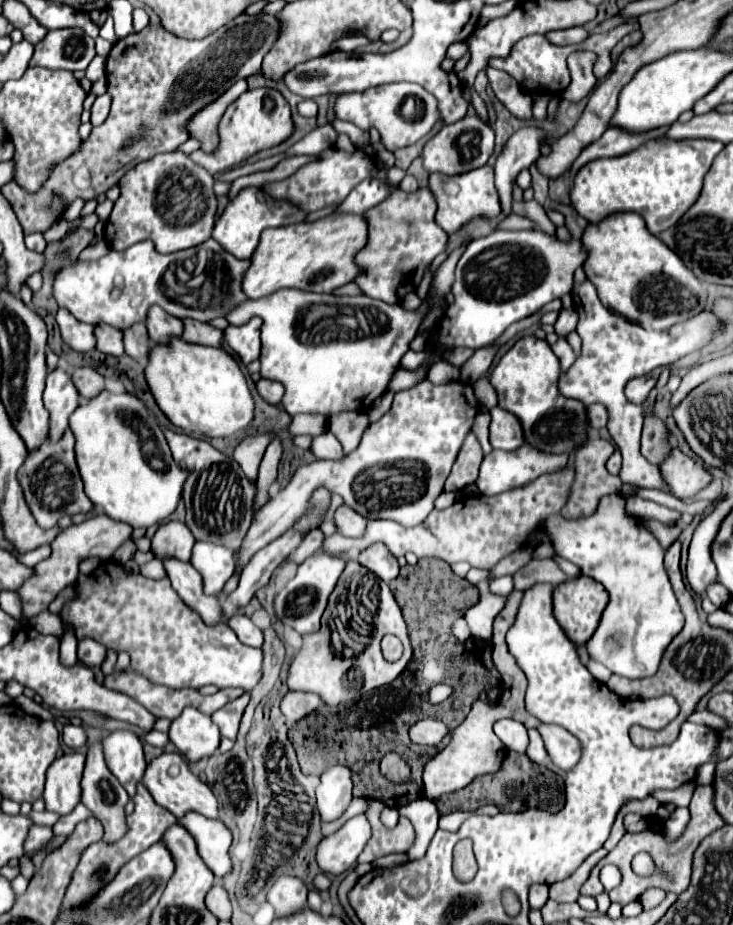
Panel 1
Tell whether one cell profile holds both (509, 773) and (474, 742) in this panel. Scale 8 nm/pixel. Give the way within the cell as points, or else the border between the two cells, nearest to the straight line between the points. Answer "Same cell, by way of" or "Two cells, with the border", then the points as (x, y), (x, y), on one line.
Two cells, with the border (436, 802), (442, 796), (459, 791), (459, 789), (464, 789), (481, 775), (493, 774), (499, 771), (507, 751)

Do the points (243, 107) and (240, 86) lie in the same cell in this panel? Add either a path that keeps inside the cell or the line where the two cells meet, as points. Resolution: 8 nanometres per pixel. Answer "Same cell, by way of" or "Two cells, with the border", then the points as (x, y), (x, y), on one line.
Two cells, with the border (200, 150), (208, 154), (217, 152), (217, 147), (220, 143), (219, 123), (227, 107), (245, 91), (248, 91), (248, 89)

